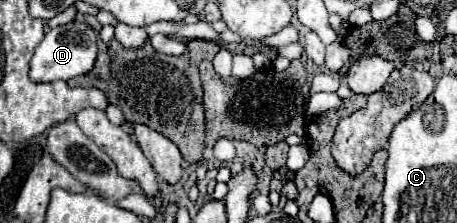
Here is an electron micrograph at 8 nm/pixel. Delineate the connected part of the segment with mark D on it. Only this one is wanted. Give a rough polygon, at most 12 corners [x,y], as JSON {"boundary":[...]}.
{"boundary":[[85,21],[45,33],[31,79],[51,83],[89,73],[97,33]]}

